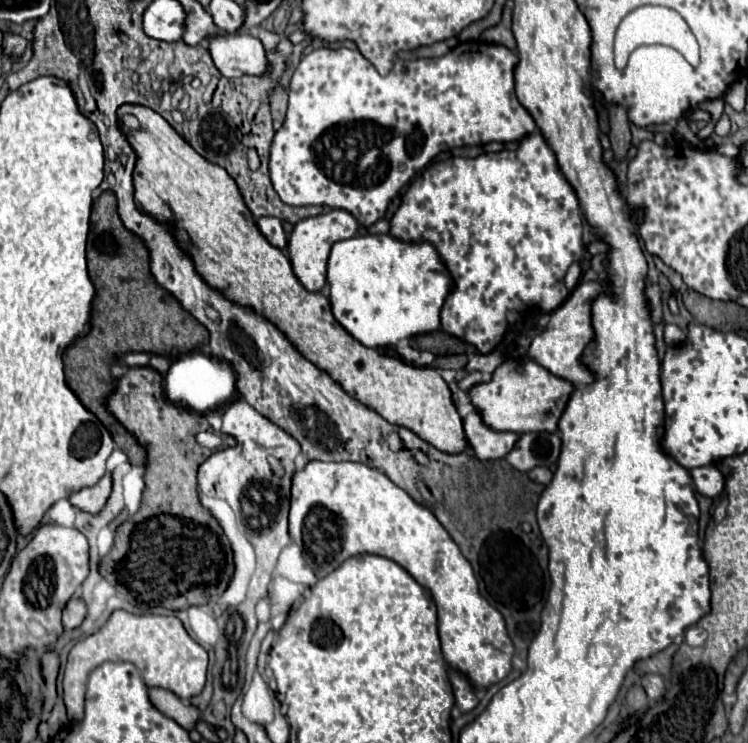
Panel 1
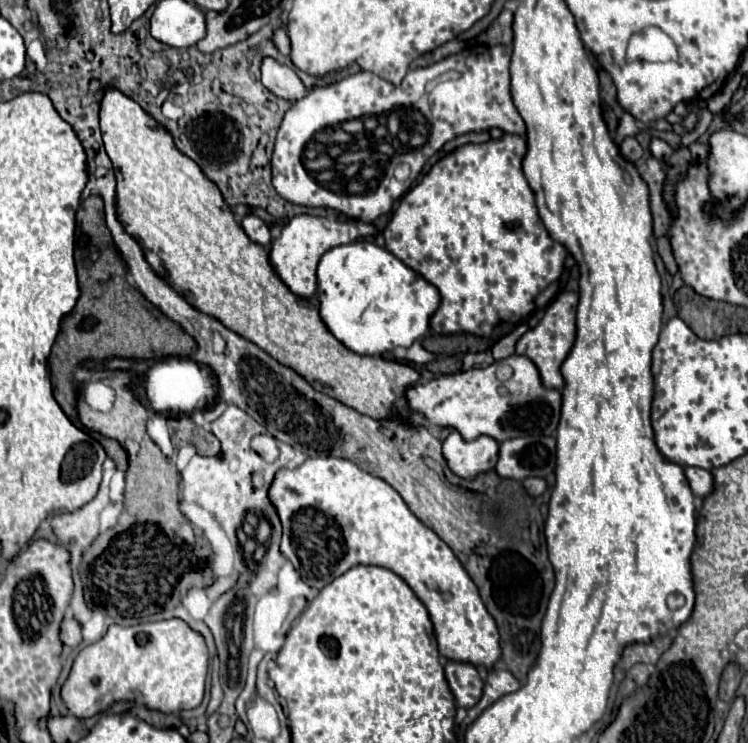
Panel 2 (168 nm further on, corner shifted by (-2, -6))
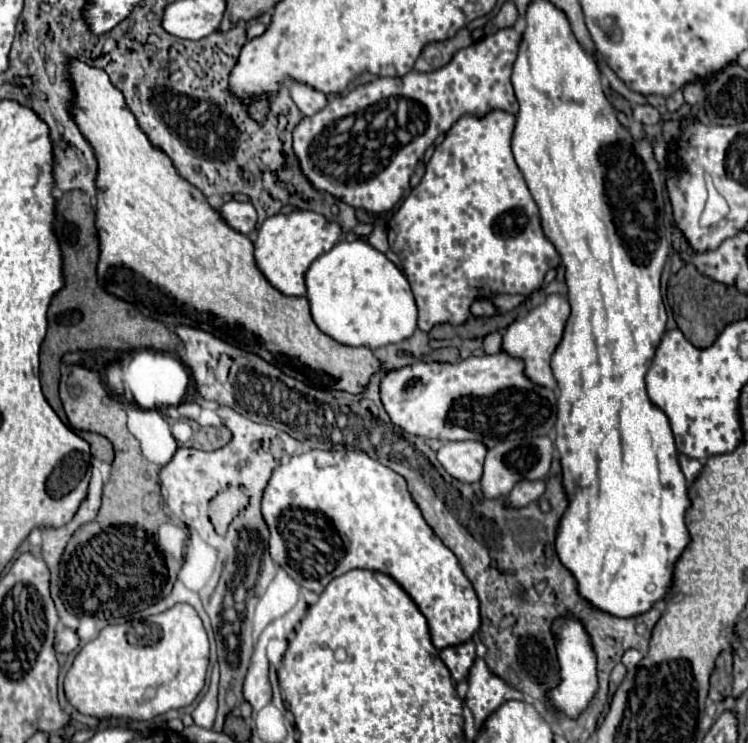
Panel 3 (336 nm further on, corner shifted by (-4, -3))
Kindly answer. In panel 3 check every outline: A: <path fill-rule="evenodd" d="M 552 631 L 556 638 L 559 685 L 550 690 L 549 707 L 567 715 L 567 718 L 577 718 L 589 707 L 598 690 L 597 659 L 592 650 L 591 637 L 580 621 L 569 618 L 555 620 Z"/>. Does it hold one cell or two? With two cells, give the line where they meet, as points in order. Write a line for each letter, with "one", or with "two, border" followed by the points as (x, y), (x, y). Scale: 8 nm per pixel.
A: one

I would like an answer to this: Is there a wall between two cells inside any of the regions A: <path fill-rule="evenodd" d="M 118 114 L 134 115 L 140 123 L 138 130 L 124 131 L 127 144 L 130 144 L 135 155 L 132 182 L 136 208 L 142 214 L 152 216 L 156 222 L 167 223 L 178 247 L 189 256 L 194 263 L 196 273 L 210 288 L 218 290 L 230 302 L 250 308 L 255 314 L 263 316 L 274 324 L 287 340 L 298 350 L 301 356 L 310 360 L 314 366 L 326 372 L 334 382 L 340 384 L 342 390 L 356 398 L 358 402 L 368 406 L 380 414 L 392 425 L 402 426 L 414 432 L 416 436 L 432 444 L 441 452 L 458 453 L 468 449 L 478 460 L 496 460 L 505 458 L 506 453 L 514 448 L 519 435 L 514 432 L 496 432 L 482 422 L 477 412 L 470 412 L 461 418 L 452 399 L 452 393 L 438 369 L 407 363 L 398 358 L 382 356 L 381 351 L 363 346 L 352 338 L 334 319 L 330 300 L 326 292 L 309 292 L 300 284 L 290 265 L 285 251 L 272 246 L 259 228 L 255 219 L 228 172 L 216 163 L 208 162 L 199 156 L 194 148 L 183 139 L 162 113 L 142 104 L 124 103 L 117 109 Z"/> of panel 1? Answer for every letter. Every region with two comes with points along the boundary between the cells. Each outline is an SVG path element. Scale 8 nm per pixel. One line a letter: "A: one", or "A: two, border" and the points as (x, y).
A: two, border (461, 418), (462, 434), (467, 448)

